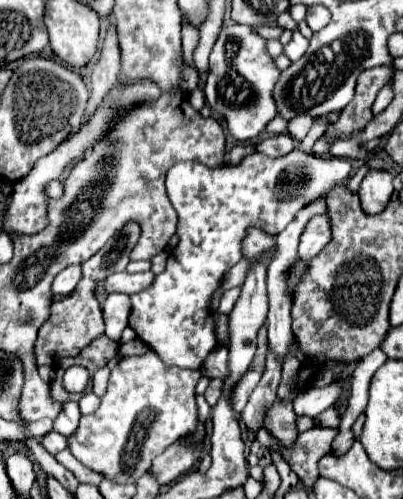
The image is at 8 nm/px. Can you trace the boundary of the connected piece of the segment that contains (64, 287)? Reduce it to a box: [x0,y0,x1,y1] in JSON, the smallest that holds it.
[53,264,81,296]

